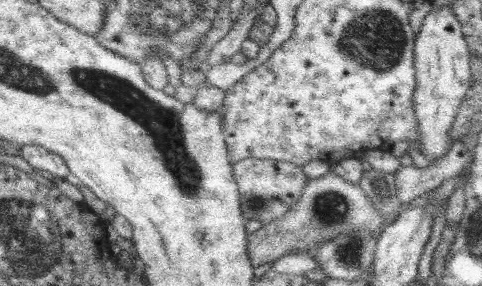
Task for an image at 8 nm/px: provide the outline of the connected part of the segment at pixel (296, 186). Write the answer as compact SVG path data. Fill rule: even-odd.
M250 157L235 163L233 170L241 192L243 214L246 218L259 220L264 225L284 217L294 208L309 182L308 176L300 166L279 160Z

